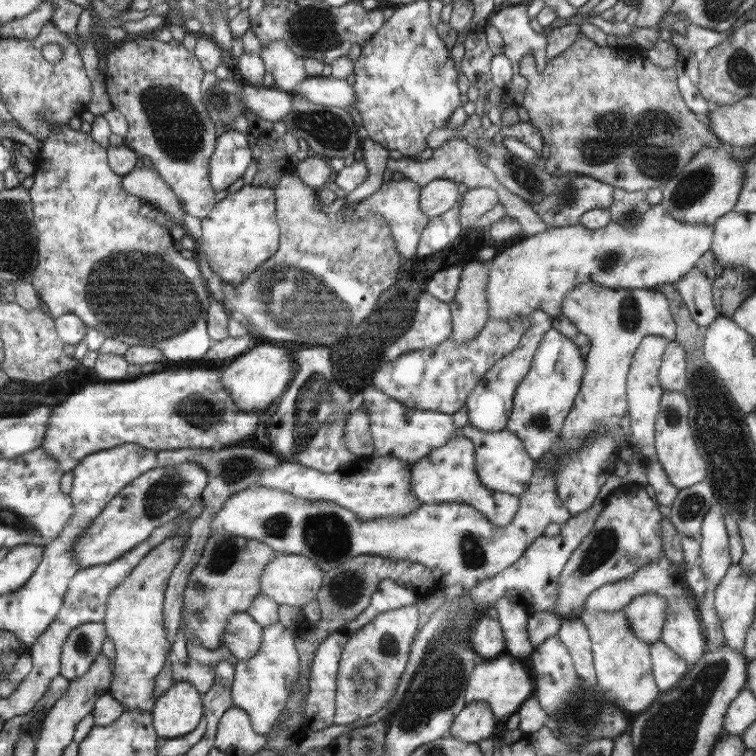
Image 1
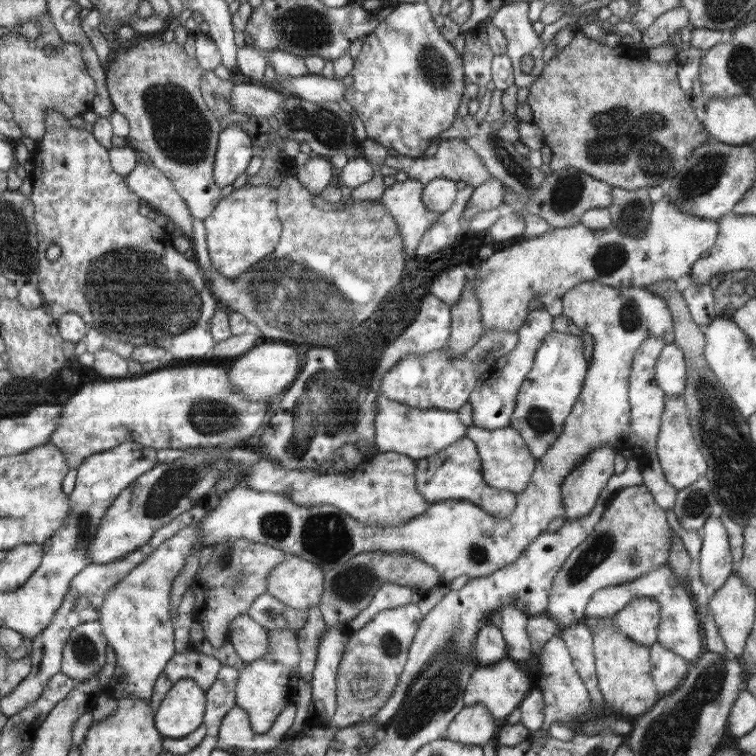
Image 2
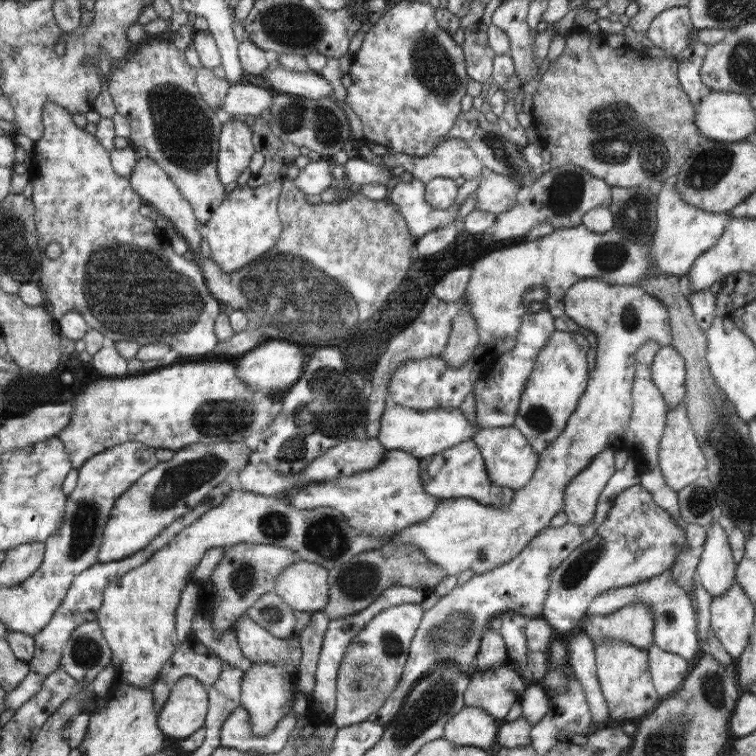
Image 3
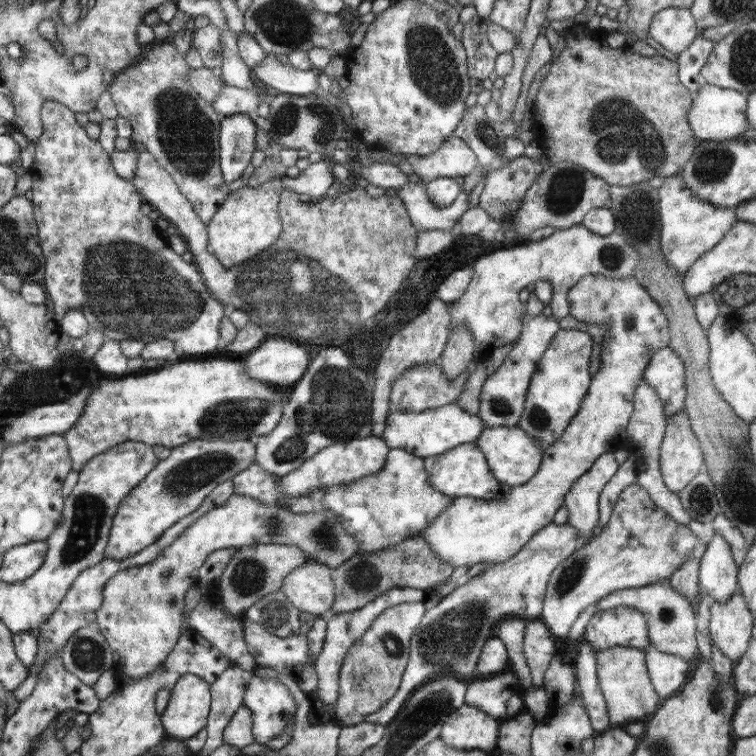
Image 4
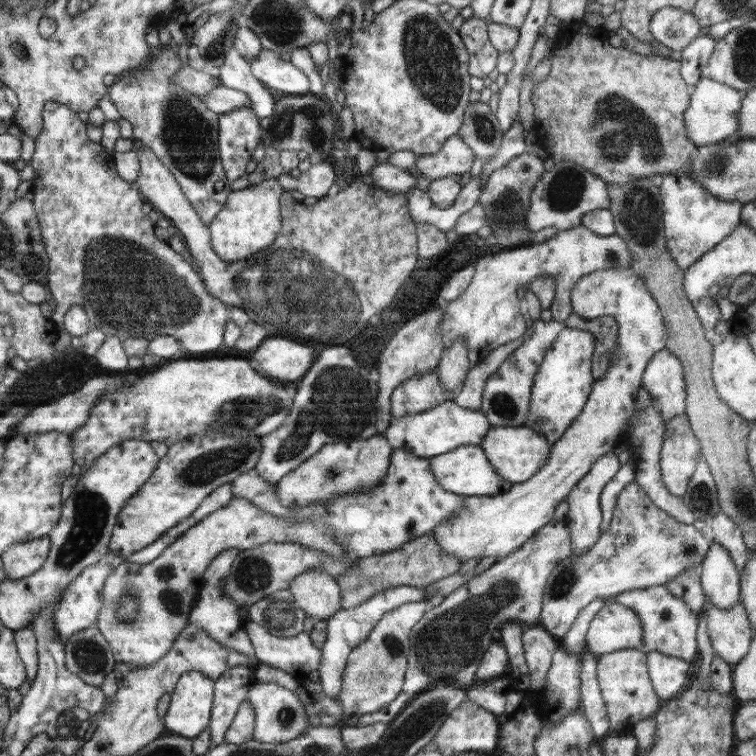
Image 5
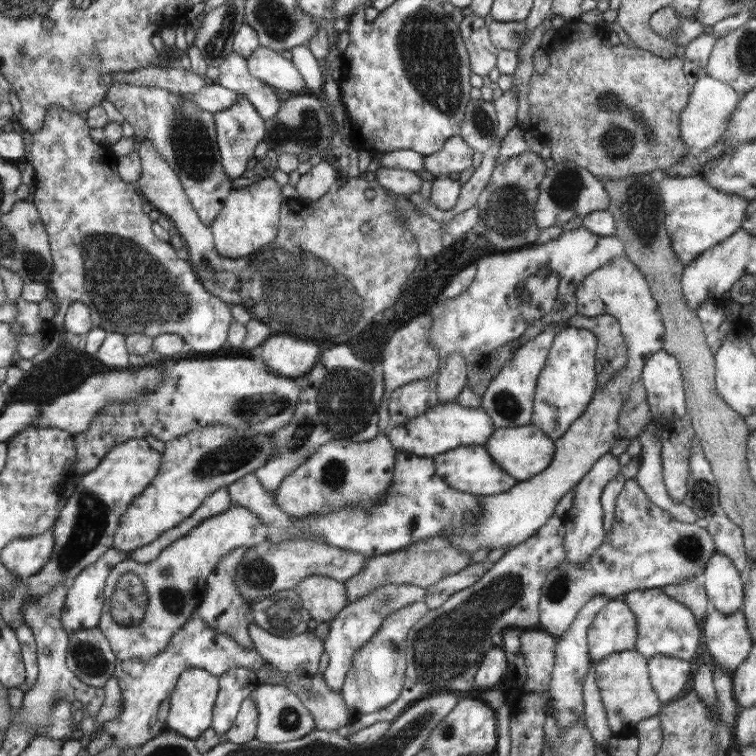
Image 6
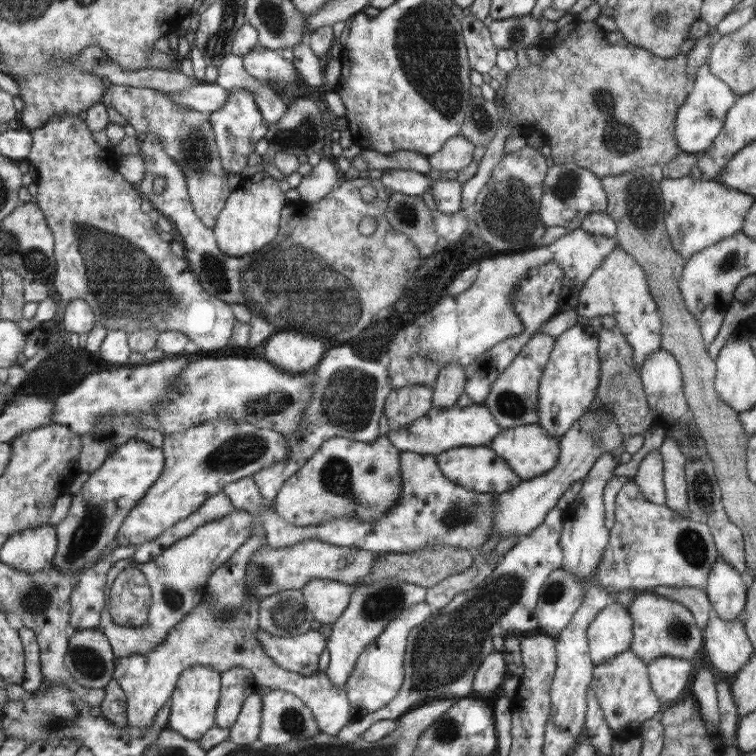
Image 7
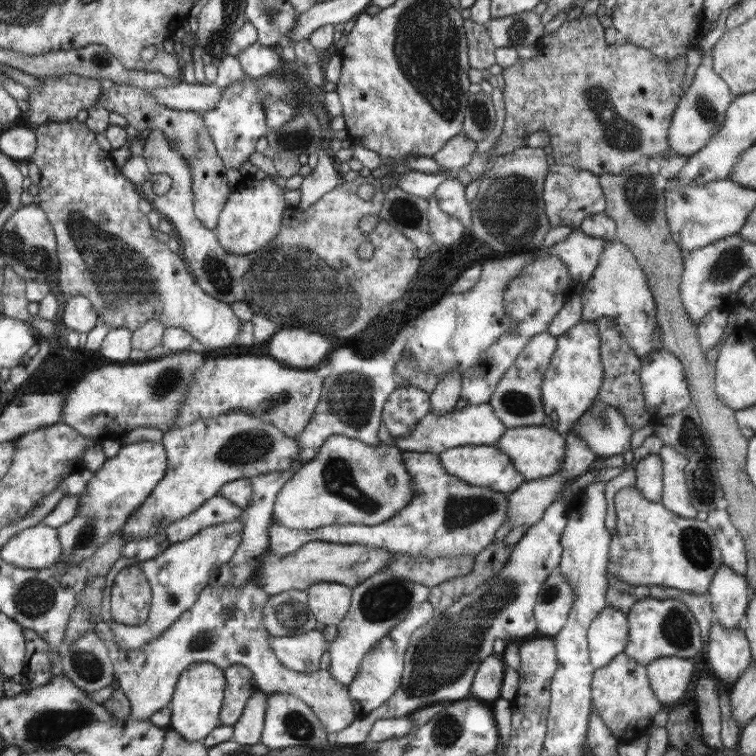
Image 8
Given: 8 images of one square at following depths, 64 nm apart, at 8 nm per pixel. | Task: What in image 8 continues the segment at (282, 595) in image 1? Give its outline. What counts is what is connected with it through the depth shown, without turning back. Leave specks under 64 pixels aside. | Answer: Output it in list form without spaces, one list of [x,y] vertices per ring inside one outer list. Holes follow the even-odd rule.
[[[313,584],[305,592],[309,594],[309,608],[313,610],[313,616],[325,626],[341,624],[351,608],[353,590],[345,584]]]

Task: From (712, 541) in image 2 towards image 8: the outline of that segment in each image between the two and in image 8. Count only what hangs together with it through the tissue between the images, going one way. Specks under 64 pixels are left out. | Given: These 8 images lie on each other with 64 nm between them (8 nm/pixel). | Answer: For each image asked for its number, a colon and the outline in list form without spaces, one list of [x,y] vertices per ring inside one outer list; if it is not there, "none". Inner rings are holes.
3: [[[711,522],[705,534],[707,538],[697,566],[695,584],[701,584],[715,598],[725,594],[737,582],[737,562],[725,532],[717,522]]]
4: [[[717,532],[707,540],[707,550],[699,562],[701,562],[699,564],[699,584],[701,584],[703,594],[713,598],[715,602],[729,602],[731,596],[735,596],[735,592],[741,592],[741,588],[739,588],[739,566],[733,560],[733,552],[731,552],[729,544]]]
5: [[[713,542],[709,554],[703,558],[703,564],[699,568],[701,586],[711,606],[719,606],[721,610],[725,610],[743,602],[741,570],[735,566],[733,558],[725,548]]]
6: [[[715,552],[709,558],[707,568],[701,572],[701,586],[711,600],[711,608],[723,614],[739,612],[745,606],[743,572],[723,552]]]
7: [[[721,560],[713,564],[707,586],[703,588],[715,608],[715,614],[723,620],[737,620],[747,604],[747,582],[745,574],[733,568],[729,562]]]
8: [[[725,564],[719,568],[719,572],[715,572],[707,592],[713,612],[717,614],[717,622],[725,628],[741,626],[753,596],[755,590],[749,586],[749,582],[745,582],[745,576]]]

